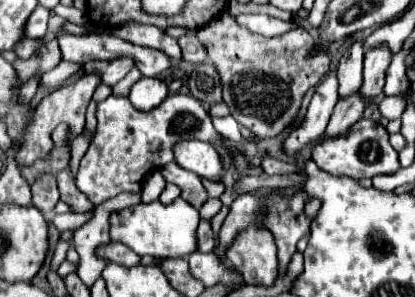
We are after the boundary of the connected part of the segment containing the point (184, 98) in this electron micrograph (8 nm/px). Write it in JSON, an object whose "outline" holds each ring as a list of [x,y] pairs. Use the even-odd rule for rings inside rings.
{"outline":[[[111,95],[97,105],[97,133],[81,159],[77,187],[93,205],[99,205],[123,191],[139,191],[141,181],[149,171],[161,169],[173,161],[171,145],[183,139],[219,145],[225,143],[225,139],[215,131],[209,113],[191,95],[169,95],[163,105],[159,105],[159,109],[151,109],[151,113],[135,109],[125,97]]]}

